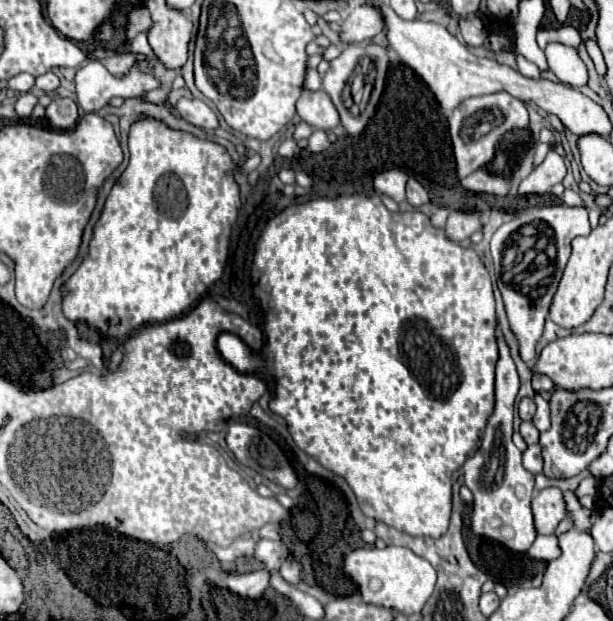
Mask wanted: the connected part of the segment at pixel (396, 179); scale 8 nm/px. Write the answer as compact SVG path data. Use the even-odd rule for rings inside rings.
M397 167L391 169L391 171L379 173L375 177L375 181L373 181L375 191L389 195L397 203L405 201L405 183L407 183L407 173L405 171L399 171Z

